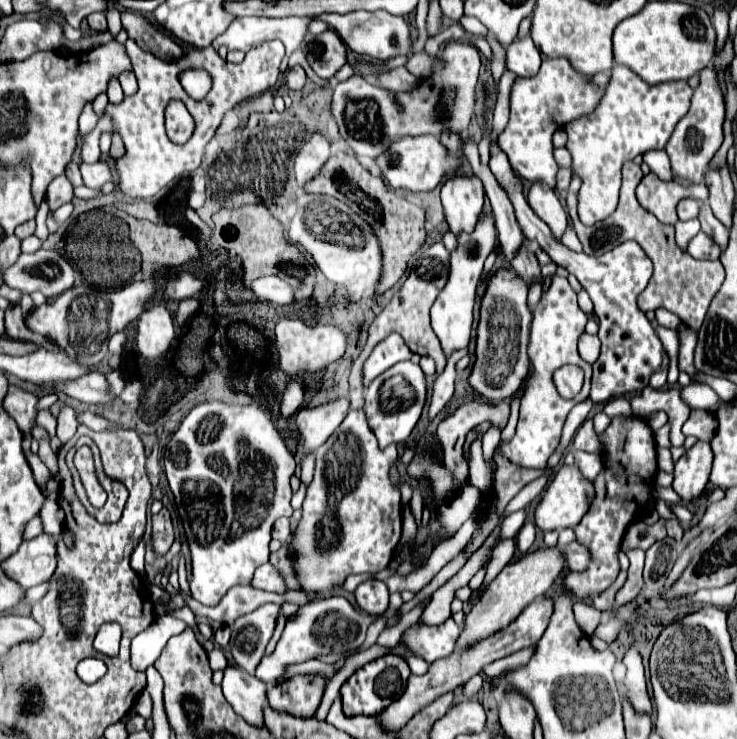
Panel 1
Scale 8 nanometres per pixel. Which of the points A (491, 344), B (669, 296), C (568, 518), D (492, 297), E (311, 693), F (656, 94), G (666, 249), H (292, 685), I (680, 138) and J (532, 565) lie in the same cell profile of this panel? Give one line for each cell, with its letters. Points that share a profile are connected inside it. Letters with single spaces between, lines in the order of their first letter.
A D
B G
C
E H
F
I
J

